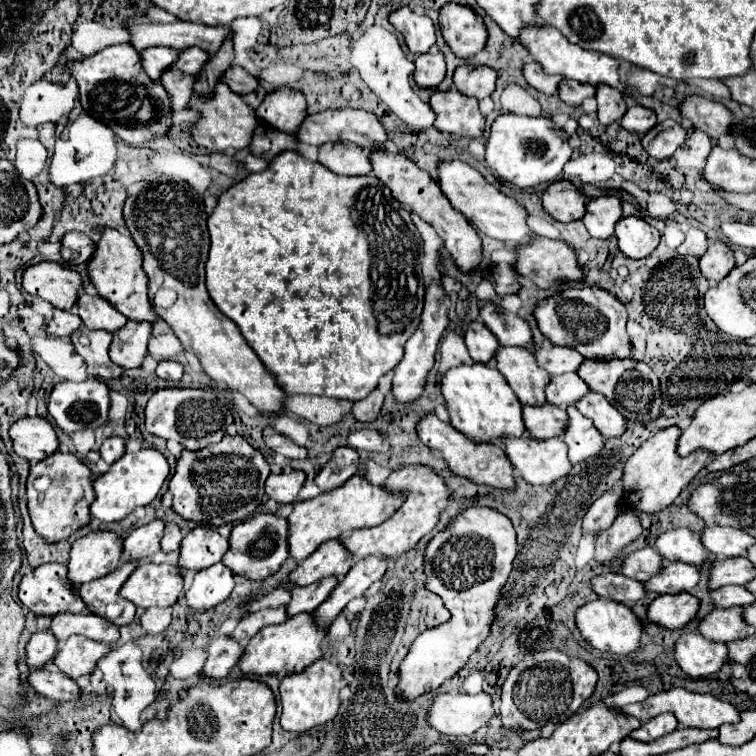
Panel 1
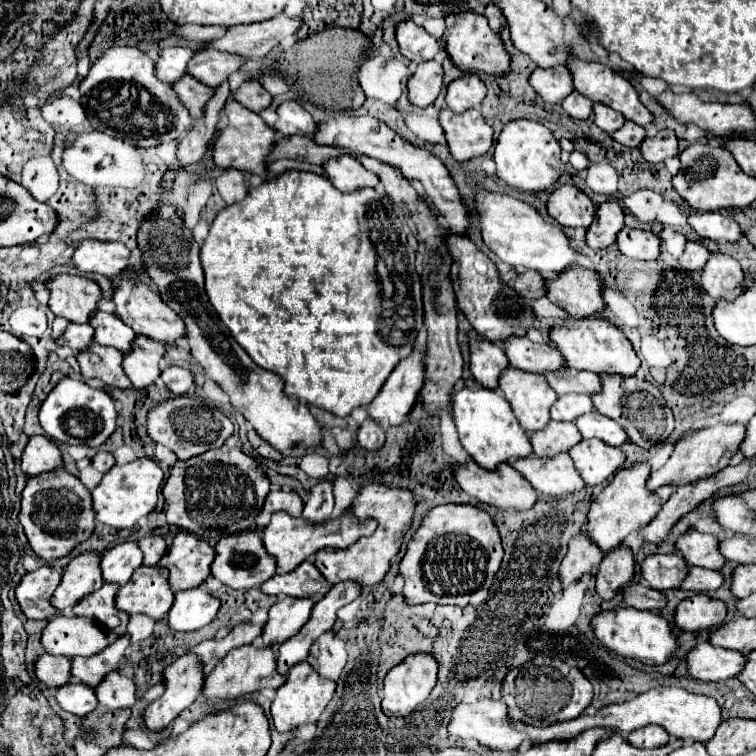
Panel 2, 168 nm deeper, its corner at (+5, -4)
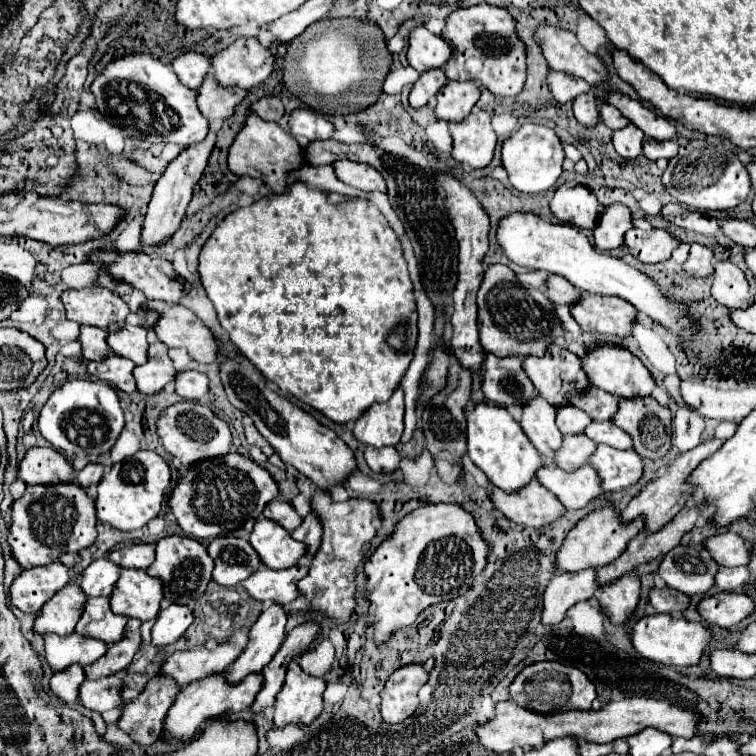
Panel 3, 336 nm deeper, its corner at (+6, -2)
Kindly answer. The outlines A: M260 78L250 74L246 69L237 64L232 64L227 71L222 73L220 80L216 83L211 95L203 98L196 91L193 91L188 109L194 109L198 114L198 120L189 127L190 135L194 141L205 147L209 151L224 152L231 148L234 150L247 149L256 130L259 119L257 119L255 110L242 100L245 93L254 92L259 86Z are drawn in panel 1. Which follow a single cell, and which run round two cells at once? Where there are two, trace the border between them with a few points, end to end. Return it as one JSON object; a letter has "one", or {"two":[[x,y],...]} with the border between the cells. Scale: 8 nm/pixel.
{"A":{"two":[[219,82],[227,84],[241,95]]}}

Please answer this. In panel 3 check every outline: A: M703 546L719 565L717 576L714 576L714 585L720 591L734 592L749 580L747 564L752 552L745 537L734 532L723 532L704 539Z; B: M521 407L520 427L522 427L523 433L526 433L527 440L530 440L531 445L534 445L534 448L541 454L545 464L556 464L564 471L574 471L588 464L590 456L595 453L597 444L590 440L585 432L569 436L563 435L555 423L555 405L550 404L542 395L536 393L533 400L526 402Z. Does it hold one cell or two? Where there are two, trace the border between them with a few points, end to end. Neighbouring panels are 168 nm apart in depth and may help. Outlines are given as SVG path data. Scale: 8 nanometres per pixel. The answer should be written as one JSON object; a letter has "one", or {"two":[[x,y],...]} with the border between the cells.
{"A":{"two":[[719,566],[733,567],[746,566]]},"B":{"two":[[563,435],[561,437],[561,445],[553,454],[553,463]]}}

